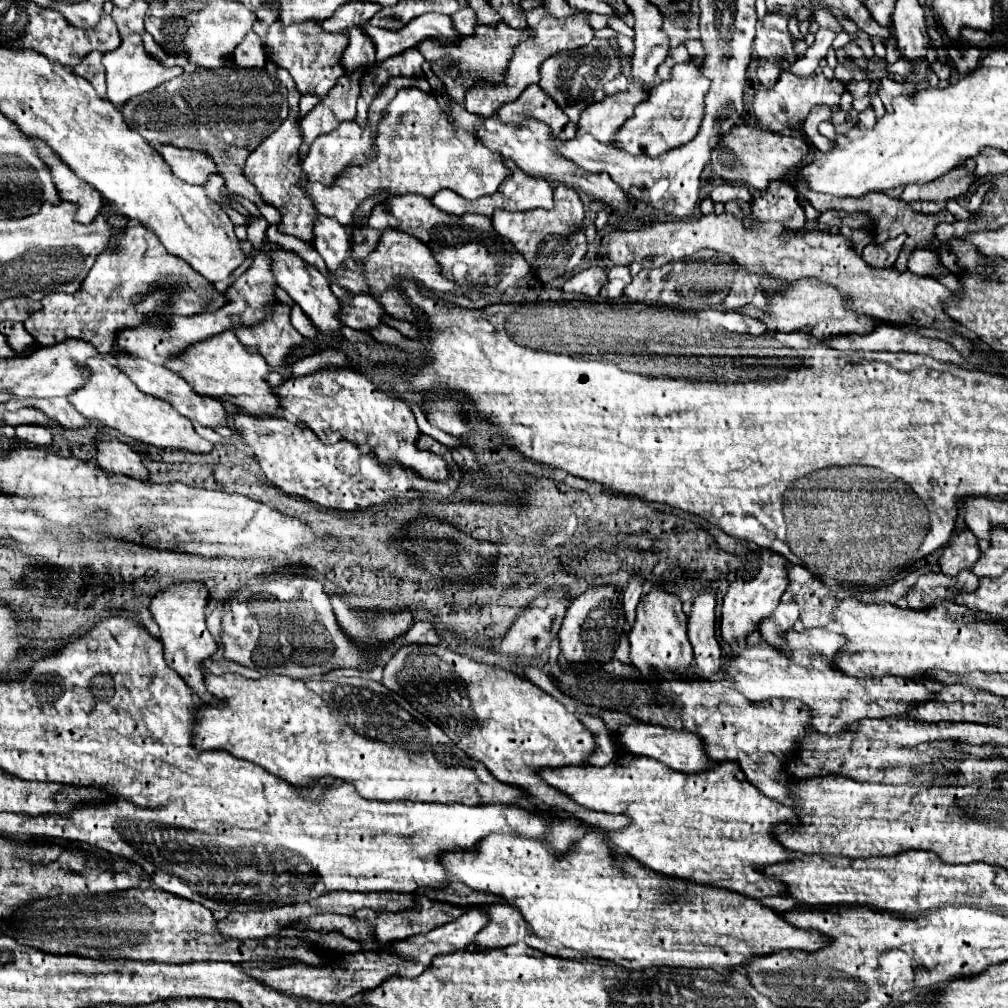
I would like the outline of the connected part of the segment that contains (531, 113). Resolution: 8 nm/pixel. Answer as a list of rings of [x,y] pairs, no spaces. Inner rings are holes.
[[[531,84],[529,88],[525,88],[525,92],[515,102],[503,104],[497,114],[505,116],[509,124],[521,124],[521,120],[525,118],[537,118],[551,128],[553,136],[559,136],[569,122],[567,114],[557,106],[551,96],[547,96],[539,88],[539,84]]]

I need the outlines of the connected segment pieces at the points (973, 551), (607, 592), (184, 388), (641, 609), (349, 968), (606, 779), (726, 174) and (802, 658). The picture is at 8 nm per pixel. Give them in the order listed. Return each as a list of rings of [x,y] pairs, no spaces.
[[[961,530],[955,538],[949,540],[949,544],[943,550],[939,558],[939,568],[947,576],[957,576],[963,568],[971,570],[977,562],[977,556],[981,556],[977,538],[969,530]]]
[[[603,584],[603,586],[589,586],[583,594],[579,594],[571,606],[567,608],[567,614],[563,618],[563,626],[559,630],[561,640],[561,656],[575,664],[575,662],[607,662],[613,658],[615,648],[619,646],[619,640],[623,636],[625,628],[625,612],[621,606],[621,596],[615,586]]]
[[[119,352],[117,358],[115,358],[115,366],[133,380],[133,384],[137,384],[137,388],[145,394],[151,394],[155,398],[161,398],[165,402],[169,402],[179,414],[187,416],[189,420],[193,422],[199,422],[203,426],[209,426],[209,428],[215,428],[223,422],[229,420],[229,414],[227,410],[223,408],[223,404],[215,398],[207,398],[207,396],[201,396],[197,392],[193,392],[193,388],[189,388],[189,384],[185,384],[185,380],[181,380],[177,374],[169,372],[165,366],[157,366],[157,364],[149,364],[145,360],[137,360],[125,352]]]
[[[651,586],[641,602],[637,604],[635,624],[629,630],[631,642],[631,664],[639,668],[639,672],[649,678],[649,670],[657,668],[659,672],[675,670],[675,672],[689,672],[689,662],[693,660],[693,648],[687,638],[687,616],[683,612],[683,602],[677,594],[667,592],[665,588]]]
[[[469,910],[467,914],[463,914],[461,918],[457,918],[455,922],[449,922],[445,926],[435,928],[429,934],[421,934],[421,936],[411,936],[407,940],[399,940],[391,944],[391,950],[381,950],[381,952],[359,952],[359,954],[347,954],[335,962],[331,962],[329,966],[307,966],[307,964],[287,964],[281,968],[271,968],[267,972],[263,970],[251,970],[249,976],[259,980],[261,984],[277,990],[277,992],[285,992],[287,996],[297,996],[297,998],[307,998],[307,1000],[315,1000],[315,1002],[331,1002],[331,1004],[343,1004],[347,1002],[351,996],[355,994],[365,994],[373,988],[377,988],[379,984],[383,984],[387,978],[391,976],[405,976],[405,978],[413,978],[419,976],[435,956],[439,954],[453,954],[459,950],[465,950],[471,940],[475,938],[475,934],[489,922],[489,918],[479,912],[479,910]]]
[[[625,752],[603,768],[581,764],[539,768],[537,774],[587,810],[625,814],[631,824],[619,832],[611,832],[611,844],[647,868],[695,884],[733,890],[757,900],[781,896],[781,884],[767,880],[757,868],[791,860],[791,852],[767,832],[783,820],[797,826],[797,820],[793,820],[793,808],[761,796],[745,780],[737,762],[717,762],[705,772],[685,774],[657,760],[629,756]]]
[[[735,124],[727,136],[711,152],[711,168],[725,182],[747,184],[755,190],[765,190],[771,180],[781,180],[785,172],[801,162],[807,154],[807,142],[793,134],[779,134],[761,130],[753,124]]]
[[[795,626],[785,630],[781,634],[783,644],[779,648],[761,640],[755,644],[745,644],[739,654],[731,654],[731,658],[721,668],[729,684],[747,700],[755,702],[771,698],[801,700],[811,712],[811,728],[815,732],[831,736],[841,734],[847,724],[859,722],[863,718],[903,716],[909,708],[931,700],[933,692],[927,692],[925,686],[915,680],[905,680],[897,676],[851,678],[843,672],[837,672],[831,662],[841,644],[845,644],[845,640],[841,640],[841,634],[827,632],[823,628],[803,628],[801,632],[797,630],[799,628]]]

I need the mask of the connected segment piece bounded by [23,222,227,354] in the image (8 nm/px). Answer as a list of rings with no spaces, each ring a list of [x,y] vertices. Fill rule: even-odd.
[[[131,222],[121,240],[143,240],[141,244],[129,244],[121,252],[101,252],[83,280],[81,288],[75,294],[47,294],[41,304],[41,312],[29,316],[23,322],[25,330],[33,336],[41,346],[55,346],[69,338],[77,338],[93,344],[99,354],[109,354],[117,334],[125,328],[137,328],[143,322],[143,316],[149,316],[157,310],[157,304],[165,304],[171,300],[169,308],[175,308],[175,314],[193,316],[199,312],[213,312],[225,306],[227,296],[213,290],[213,284],[207,282],[199,272],[193,272],[185,260],[169,254],[165,246],[157,240],[157,236],[143,228],[137,222]],[[131,296],[145,296],[141,304],[133,304]],[[213,304],[215,306],[205,306]]]

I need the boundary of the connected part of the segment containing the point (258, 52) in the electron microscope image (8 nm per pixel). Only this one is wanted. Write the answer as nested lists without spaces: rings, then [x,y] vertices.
[[[249,30],[243,42],[235,48],[233,60],[235,60],[235,68],[263,68],[265,66],[267,54],[265,54],[261,38],[253,30]]]

